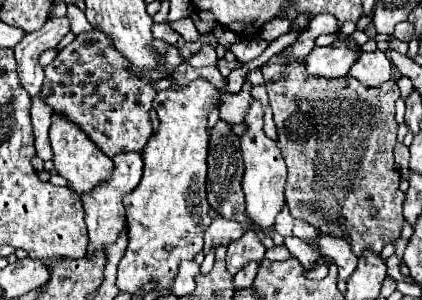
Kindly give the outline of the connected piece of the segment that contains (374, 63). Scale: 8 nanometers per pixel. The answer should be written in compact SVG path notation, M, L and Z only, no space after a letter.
M382 50L362 52L362 56L352 64L350 76L360 80L364 86L380 86L392 78L392 62Z

